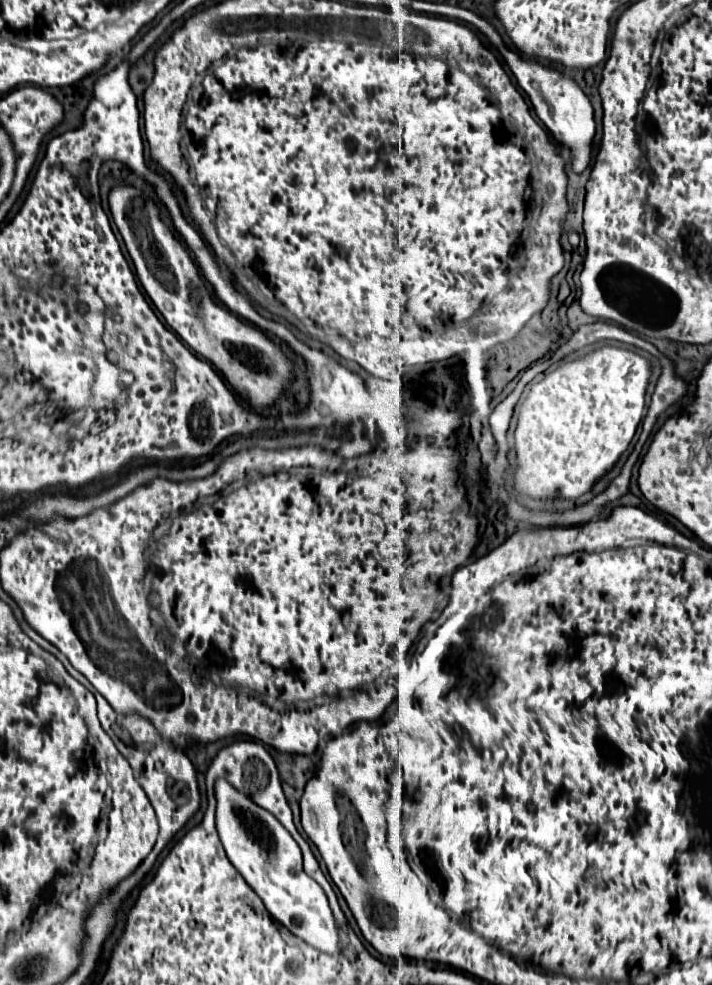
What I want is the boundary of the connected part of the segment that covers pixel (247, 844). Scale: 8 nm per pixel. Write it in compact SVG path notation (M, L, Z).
M216 779L216 829L230 863L244 881L264 901L270 915L290 933L312 945L314 949L336 955L340 953L340 935L336 919L328 907L322 887L304 873L302 851L282 823L266 809L256 805L248 795L232 787L226 779Z

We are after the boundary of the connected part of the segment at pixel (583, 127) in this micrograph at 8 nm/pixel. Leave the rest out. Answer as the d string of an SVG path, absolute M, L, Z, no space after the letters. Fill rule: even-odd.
M420 1L420 3L424 3L424 13L470 23L488 37L488 41L500 51L500 55L508 63L508 67L514 73L518 85L530 95L530 101L532 101L532 107L534 107L538 119L546 125L546 129L550 129L556 143L568 147L568 151L570 151L570 161L568 161L570 169L574 173L582 173L590 165L590 147L592 147L592 139L594 139L594 111L592 111L592 105L590 105L588 97L580 91L580 87L570 77L566 77L566 75L562 75L558 71L552 71L552 69L548 69L548 67L544 67L544 65L540 65L536 61L522 59L518 53L510 51L504 45L504 41L500 39L500 35L496 33L496 29L490 23L486 23L482 17L478 17L476 13L472 13L468 9L462 9L462 7L448 5L448 3L432 3L432 1Z

